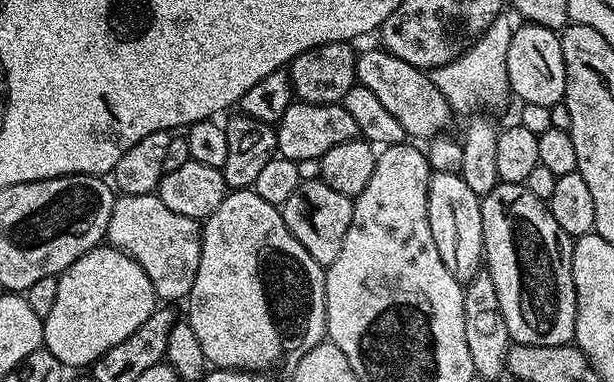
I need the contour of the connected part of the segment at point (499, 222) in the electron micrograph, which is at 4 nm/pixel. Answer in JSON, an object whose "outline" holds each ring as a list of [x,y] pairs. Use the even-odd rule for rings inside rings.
{"outline":[[[500,182],[489,194],[483,195],[484,256],[486,272],[498,288],[498,304],[506,320],[509,339],[513,343],[539,346],[566,346],[576,337],[576,289],[572,275],[574,239],[562,228],[548,210],[547,201],[530,192],[518,182]]]}

